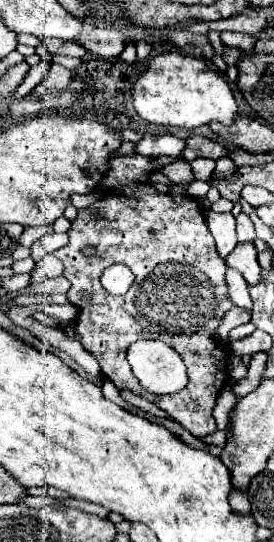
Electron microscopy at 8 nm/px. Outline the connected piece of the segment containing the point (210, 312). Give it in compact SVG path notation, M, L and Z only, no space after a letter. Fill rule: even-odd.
M150 184L124 186L124 190L116 188L110 194L106 194L102 200L80 210L76 220L72 220L68 236L70 236L70 242L64 248L56 250L54 256L62 260L64 276L72 284L68 290L68 300L72 306L78 308L78 316L72 324L74 338L90 354L96 356L96 360L102 368L102 374L108 376L116 384L116 388L130 390L130 392L140 394L146 400L154 402L172 420L182 424L194 436L206 436L206 434L216 432L212 408L216 404L216 396L222 392L222 388L228 382L228 352L226 352L226 344L214 340L214 330L216 330L216 326L222 324L222 318L232 308L232 302L228 302L228 286L224 280L226 266L224 266L224 260L216 252L212 234L208 232L202 204L198 200L186 196L182 200L182 204L176 206L170 194L156 192L154 186L150 186ZM86 246L92 246L96 252L92 256L84 254L82 250ZM114 264L128 266L136 276L132 288L124 296L112 296L100 286L102 270L106 270L108 266L114 266ZM82 292L92 294L92 298L90 300L82 298ZM142 338L162 340L182 356L182 360L188 368L186 388L182 388L174 394L156 396L140 386L140 382L136 380L136 376L132 374L132 370L128 366L126 350L132 342L142 340Z

